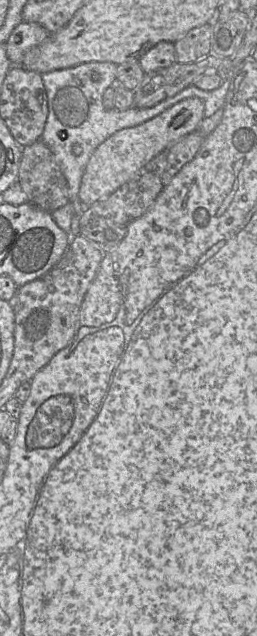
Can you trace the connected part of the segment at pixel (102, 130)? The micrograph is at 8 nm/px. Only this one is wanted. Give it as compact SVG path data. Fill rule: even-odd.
M87 62L71 68L42 74L42 81L47 95L48 116L41 140L54 154L55 160L67 180L69 200L74 208L74 215L80 215L79 213L84 208L78 195L86 165L95 149L107 138L124 128L138 126L161 114L176 103L193 97L202 100L204 103L204 117L208 118L218 109L223 109L230 90L230 79L225 79L218 88L212 91L204 91L194 85L188 86L175 96L151 108L132 107L126 111L118 111L115 108L107 110L103 106L102 98L104 92L116 83L116 74L117 65L112 62ZM92 72L99 73L98 80L92 80ZM75 144L82 147L82 153L79 156L72 153L72 146Z

